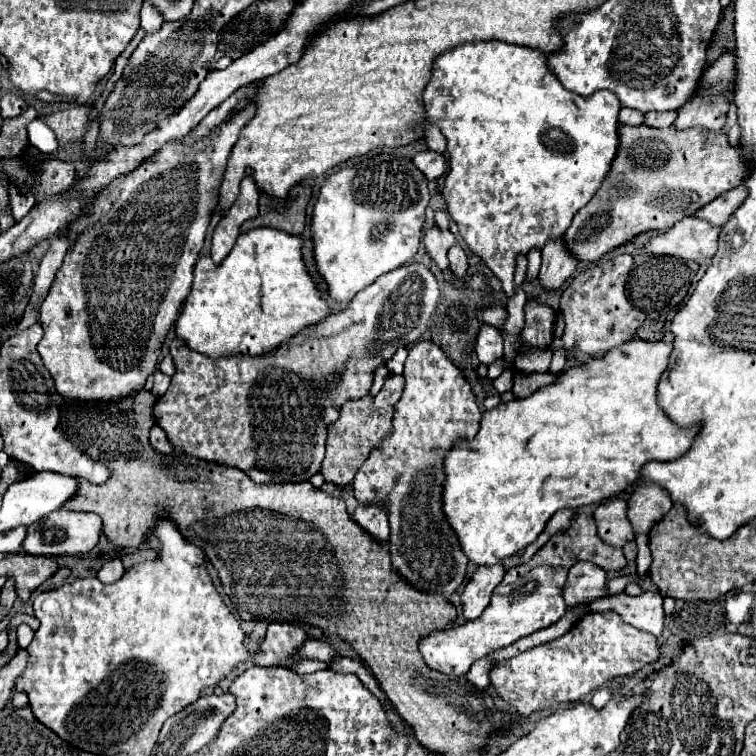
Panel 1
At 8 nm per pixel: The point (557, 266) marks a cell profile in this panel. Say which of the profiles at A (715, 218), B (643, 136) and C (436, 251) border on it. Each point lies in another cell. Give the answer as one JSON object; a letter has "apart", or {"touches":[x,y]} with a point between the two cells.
{"A":"apart","B":{"touches":[569,250]},"C":"apart"}

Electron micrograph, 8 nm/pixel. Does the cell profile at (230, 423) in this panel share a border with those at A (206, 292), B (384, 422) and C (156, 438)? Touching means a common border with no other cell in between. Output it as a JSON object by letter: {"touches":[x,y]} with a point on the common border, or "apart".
{"A":{"touches":[247,354]},"B":{"touches":[332,423]},"C":{"touches":[167,436]}}

